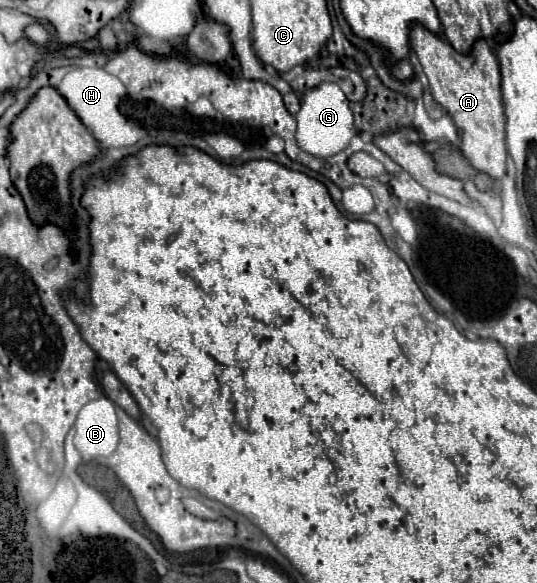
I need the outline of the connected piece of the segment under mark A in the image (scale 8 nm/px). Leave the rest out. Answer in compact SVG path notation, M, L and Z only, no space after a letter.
M413 26L411 48L417 54L431 84L431 96L441 108L447 110L457 130L461 132L463 156L477 172L501 180L507 174L505 112L501 100L501 70L489 42L477 40L473 52L469 56L463 56L441 36L425 30L423 26Z

